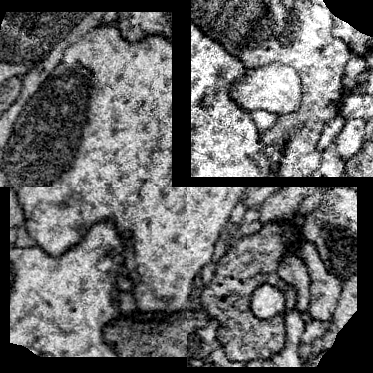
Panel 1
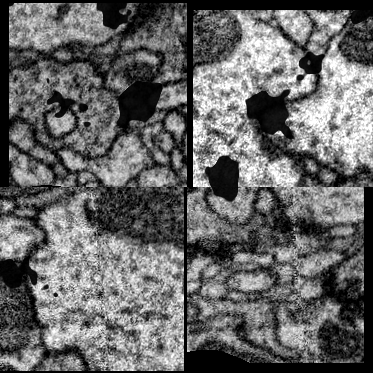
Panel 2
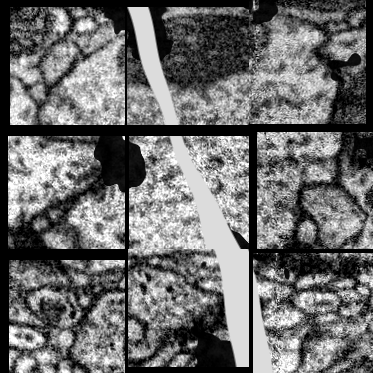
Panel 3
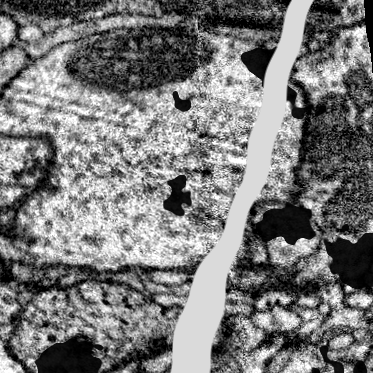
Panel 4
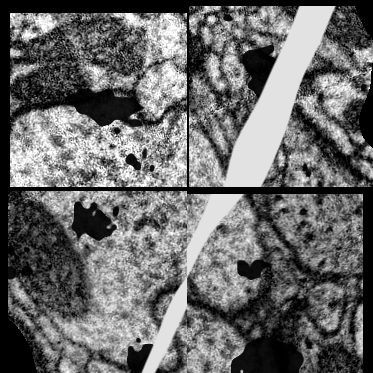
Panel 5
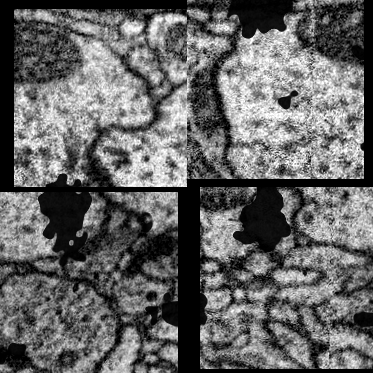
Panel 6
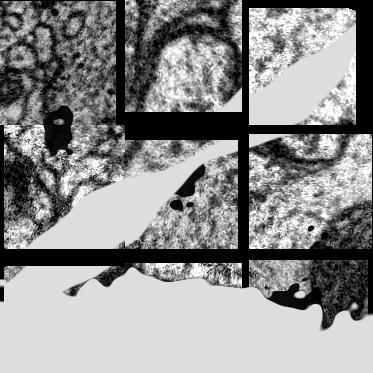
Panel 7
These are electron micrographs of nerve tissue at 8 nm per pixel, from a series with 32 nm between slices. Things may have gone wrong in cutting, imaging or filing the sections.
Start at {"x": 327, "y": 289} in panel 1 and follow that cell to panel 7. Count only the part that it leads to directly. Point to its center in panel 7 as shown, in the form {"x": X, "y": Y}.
{"x": 20, "y": 57}

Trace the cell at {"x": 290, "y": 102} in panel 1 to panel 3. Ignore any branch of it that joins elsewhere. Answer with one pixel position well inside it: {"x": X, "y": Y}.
{"x": 338, "y": 217}

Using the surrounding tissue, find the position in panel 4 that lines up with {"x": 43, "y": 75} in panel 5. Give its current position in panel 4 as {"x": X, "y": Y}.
{"x": 340, "y": 129}

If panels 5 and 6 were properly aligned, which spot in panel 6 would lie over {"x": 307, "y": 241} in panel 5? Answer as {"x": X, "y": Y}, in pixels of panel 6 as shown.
{"x": 65, "y": 296}

